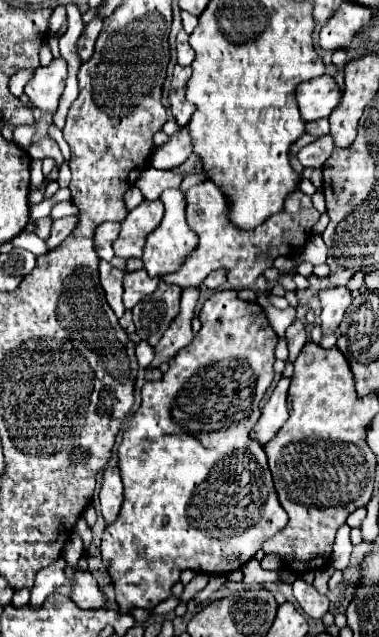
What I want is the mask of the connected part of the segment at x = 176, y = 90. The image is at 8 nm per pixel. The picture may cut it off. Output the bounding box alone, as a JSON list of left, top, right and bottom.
[168,85,194,127]

